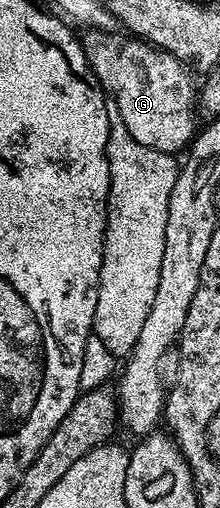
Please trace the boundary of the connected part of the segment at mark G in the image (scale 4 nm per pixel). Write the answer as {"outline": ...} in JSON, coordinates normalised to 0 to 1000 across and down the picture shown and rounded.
{"outline":[[[432,59],[382,63],[395,65],[373,65],[368,85],[395,126],[473,183],[532,209],[568,256],[586,256],[641,287],[827,301],[895,266],[895,173],[868,167],[873,144],[832,120],[627,75],[500,79],[486,67]]]}

